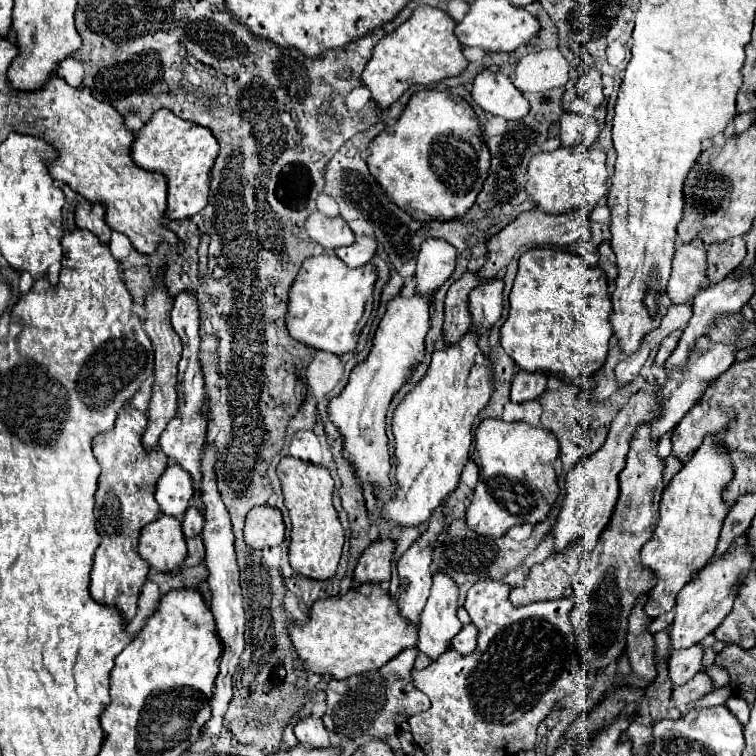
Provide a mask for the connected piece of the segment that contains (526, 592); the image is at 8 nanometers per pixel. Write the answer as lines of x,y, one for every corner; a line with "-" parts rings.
550,554
544,562
534,564
520,588
512,588
510,602
526,606
538,600
558,600
572,594
570,576
566,572
566,554

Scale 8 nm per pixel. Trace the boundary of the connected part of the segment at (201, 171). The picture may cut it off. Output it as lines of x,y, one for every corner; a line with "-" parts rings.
158,110
152,120
136,132
136,142
132,146
134,162
152,172
162,172
168,178
168,208
170,220
182,220
198,214
208,204
210,170
218,156
218,140
212,132
200,124
192,124
174,116
170,110

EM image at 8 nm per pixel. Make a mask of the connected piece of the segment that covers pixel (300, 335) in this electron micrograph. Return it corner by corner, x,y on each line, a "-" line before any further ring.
358,236
354,244
336,248
334,252
336,254
322,254
304,260
288,294
286,328
294,340
340,356
356,348
358,334
372,312
376,268
368,262
376,254
376,240
370,236

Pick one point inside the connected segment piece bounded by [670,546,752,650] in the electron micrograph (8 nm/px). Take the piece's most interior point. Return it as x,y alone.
702,604

